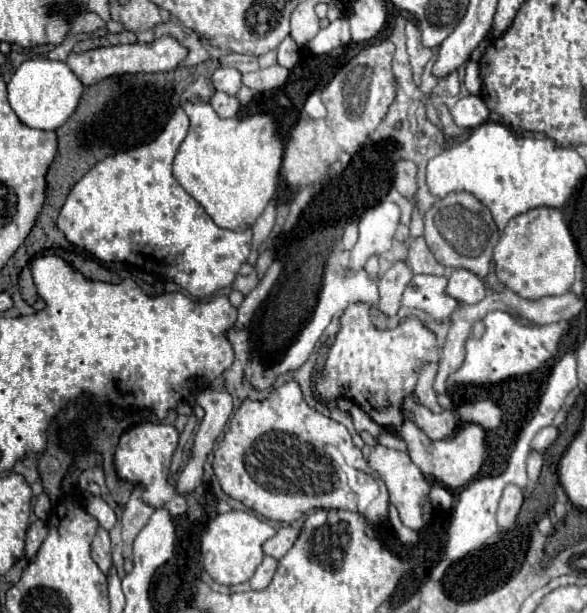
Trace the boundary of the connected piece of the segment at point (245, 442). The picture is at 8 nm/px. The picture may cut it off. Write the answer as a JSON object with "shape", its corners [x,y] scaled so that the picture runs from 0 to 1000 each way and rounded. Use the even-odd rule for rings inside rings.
{"shape":[[[487,623],[484,630],[463,636],[463,643],[450,656],[429,656],[429,653],[412,656],[405,672],[392,685],[382,718],[375,721],[365,741],[365,770],[375,783],[378,799],[388,809],[409,816],[416,825],[429,829],[433,835],[460,848],[477,848],[494,855],[508,848],[511,838],[521,838],[525,832],[535,829],[552,829],[552,832],[583,829],[606,835],[606,803],[596,799],[593,786],[579,770],[579,760],[576,757],[569,760],[569,750],[559,741],[562,724],[572,724],[572,734],[586,744],[586,754],[589,747],[596,747],[596,760],[620,770],[617,737],[600,724],[600,711],[593,708],[589,695],[528,666],[514,653],[514,639],[508,626]]]}

